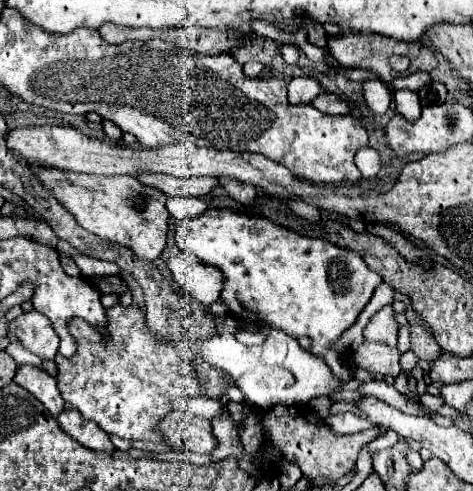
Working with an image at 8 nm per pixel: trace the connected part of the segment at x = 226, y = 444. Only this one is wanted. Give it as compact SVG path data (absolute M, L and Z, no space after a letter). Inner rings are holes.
M224 412L222 416L212 420L216 438L218 438L218 448L210 454L214 460L224 460L228 456L240 456L240 440L238 440L238 430L232 426L232 416L230 412Z

